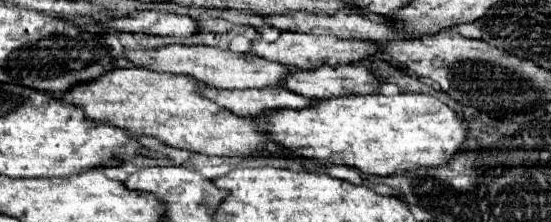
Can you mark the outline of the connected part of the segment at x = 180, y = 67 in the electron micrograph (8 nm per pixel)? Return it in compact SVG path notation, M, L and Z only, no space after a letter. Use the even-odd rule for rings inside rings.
M170 44L162 50L148 50L148 52L126 52L122 58L128 58L136 66L144 66L158 72L172 72L172 74L188 74L200 82L206 82L214 88L228 88L228 90L246 90L246 88L264 88L264 86L280 86L284 78L290 74L290 68L278 62L260 60L258 56L250 54L234 54L224 52L210 46L182 46Z

